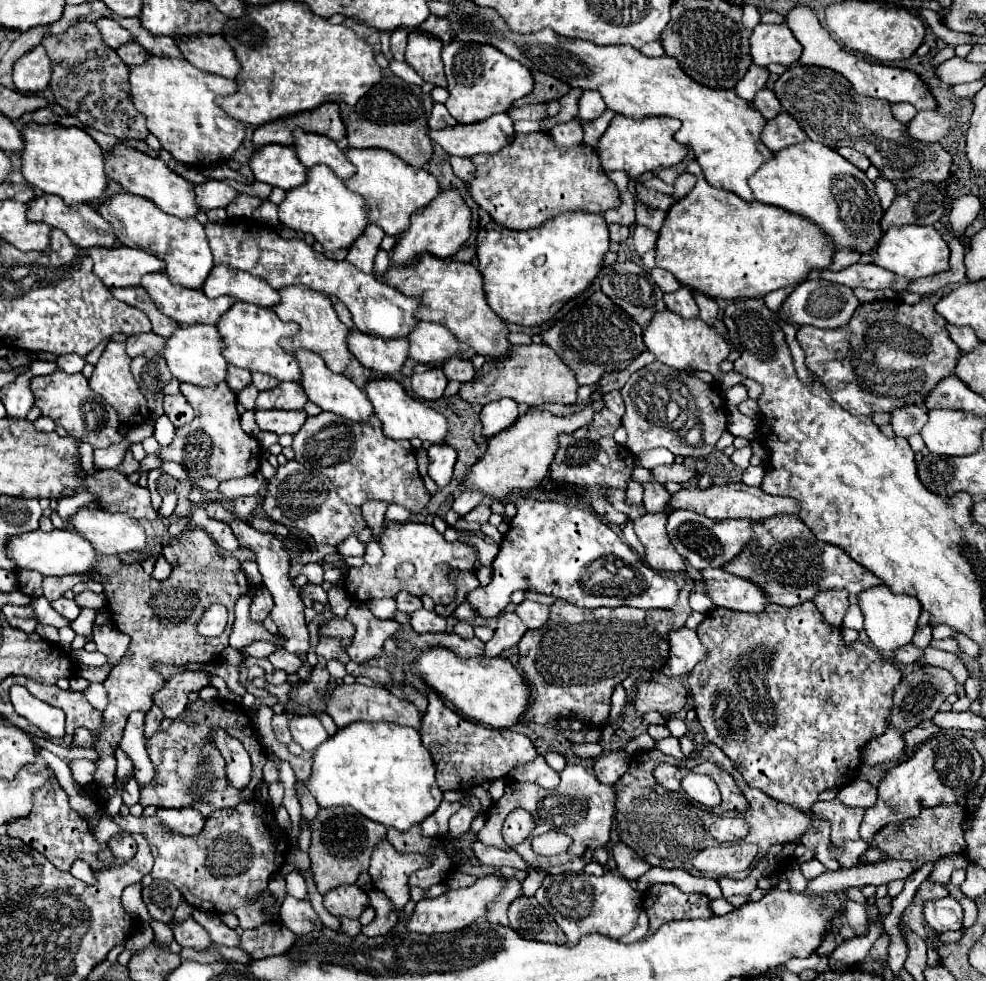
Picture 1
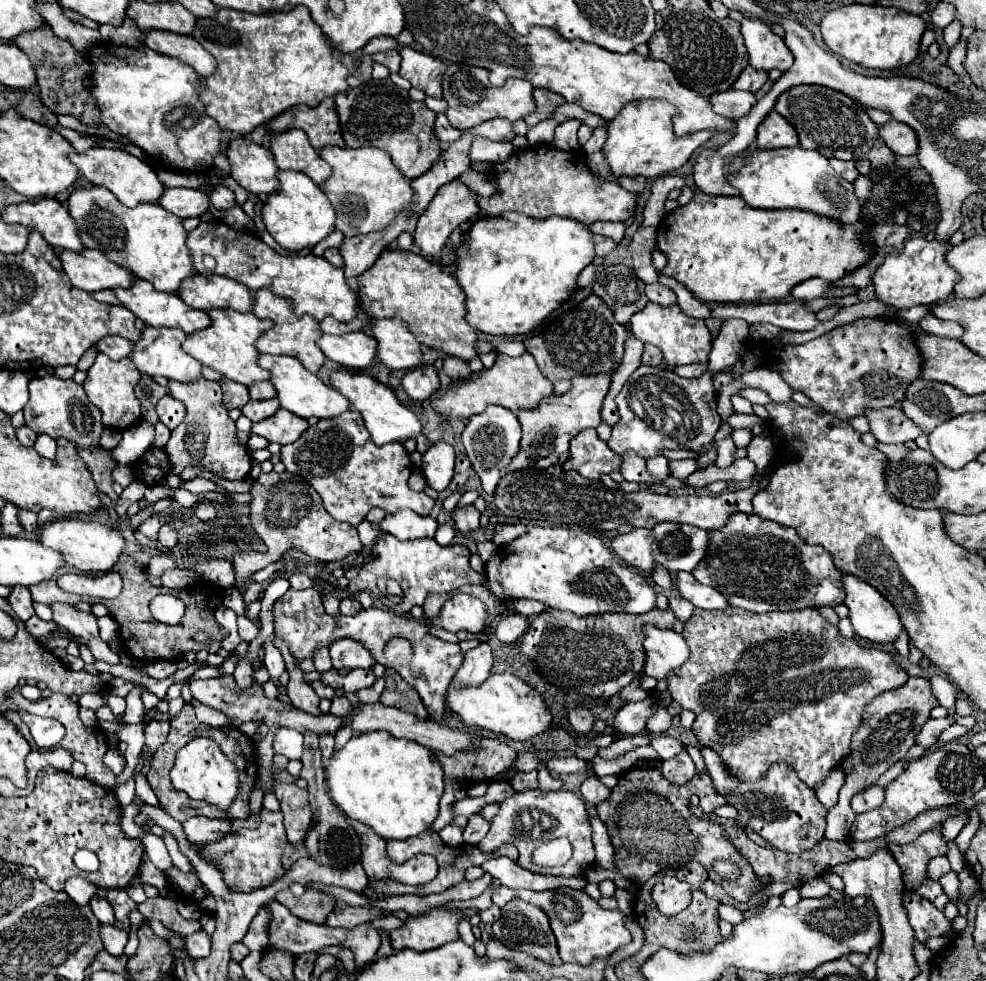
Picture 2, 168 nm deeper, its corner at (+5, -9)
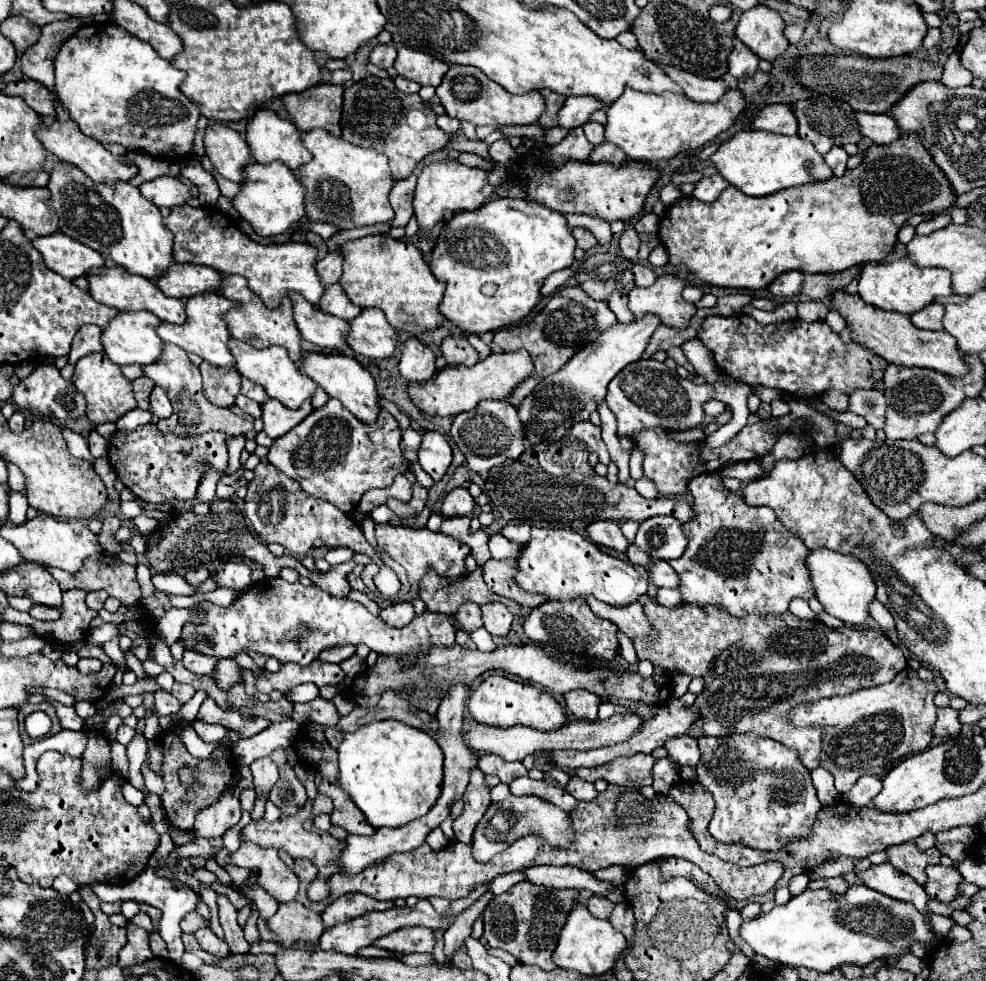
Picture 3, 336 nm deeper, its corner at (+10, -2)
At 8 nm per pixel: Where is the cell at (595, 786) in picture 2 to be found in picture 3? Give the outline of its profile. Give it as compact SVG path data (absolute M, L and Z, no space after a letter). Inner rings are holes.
M575 775L569 779L567 791L569 791L575 799L579 799L579 801L593 801L593 799L597 797L595 785L589 783L589 781L583 781L583 779L575 777Z

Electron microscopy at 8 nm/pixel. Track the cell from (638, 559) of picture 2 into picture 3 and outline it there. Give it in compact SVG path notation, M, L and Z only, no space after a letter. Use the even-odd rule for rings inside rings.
M597 521L597 523L591 523L587 527L587 535L593 543L597 545L603 545L603 547L609 547L621 555L627 553L627 547L631 545L625 535L621 533L621 527L617 521Z

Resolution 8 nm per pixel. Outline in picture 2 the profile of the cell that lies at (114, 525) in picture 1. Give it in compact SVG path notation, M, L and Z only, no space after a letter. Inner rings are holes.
M80 518L46 522L40 530L40 542L46 548L58 550L68 566L74 566L82 572L108 572L118 562L118 556L124 550L124 538L118 530L112 530L110 526L98 520L80 520Z

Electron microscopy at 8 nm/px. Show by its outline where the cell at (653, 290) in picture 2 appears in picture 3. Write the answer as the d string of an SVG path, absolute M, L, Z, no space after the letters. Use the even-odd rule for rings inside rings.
M635 263L633 265L633 275L635 275L635 285L641 285L641 287L651 287L655 283L655 273L649 265L643 265L643 263Z

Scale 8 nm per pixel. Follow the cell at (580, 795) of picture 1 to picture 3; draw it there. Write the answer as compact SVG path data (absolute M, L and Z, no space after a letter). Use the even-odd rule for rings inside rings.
M509 795L499 803L491 803L483 819L477 823L473 833L473 841L475 841L473 857L477 861L489 861L495 853L507 849L515 839L527 837L527 835L543 837L555 849L567 849L575 839L567 811L535 795L521 795L521 797Z

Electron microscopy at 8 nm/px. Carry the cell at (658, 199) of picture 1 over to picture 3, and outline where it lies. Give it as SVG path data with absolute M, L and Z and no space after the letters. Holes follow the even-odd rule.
M601 143L593 149L593 153L589 155L591 163L611 163L615 167L621 167L627 161L627 155L613 143Z

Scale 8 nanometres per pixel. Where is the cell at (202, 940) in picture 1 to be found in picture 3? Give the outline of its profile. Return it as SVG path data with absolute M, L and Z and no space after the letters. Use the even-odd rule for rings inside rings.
M201 927L193 933L193 937L197 939L197 943L201 945L201 949L205 949L207 953L213 953L217 957L227 957L229 955L229 947L223 939L219 939L209 927Z

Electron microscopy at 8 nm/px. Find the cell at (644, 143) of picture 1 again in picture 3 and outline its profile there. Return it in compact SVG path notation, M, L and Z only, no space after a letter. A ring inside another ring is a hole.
M625 87L623 95L609 105L605 141L621 147L633 161L655 163L669 161L685 151L695 151L713 141L721 131L729 129L735 117L743 111L745 99L741 91L731 89L717 103L693 103L691 99L675 93L641 93Z

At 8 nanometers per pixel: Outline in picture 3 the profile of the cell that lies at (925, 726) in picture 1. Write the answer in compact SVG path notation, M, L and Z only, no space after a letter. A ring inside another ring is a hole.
M943 707L937 711L937 721L933 725L933 733L939 737L949 737L961 729L961 723L957 719L957 711L951 707Z

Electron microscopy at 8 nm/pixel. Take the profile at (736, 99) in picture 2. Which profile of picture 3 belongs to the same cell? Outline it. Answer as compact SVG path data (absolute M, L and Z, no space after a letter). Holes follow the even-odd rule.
M663 67L663 71L675 83L681 85L681 89L691 101L697 101L697 103L717 103L731 89L729 83L723 79L701 79L675 67Z

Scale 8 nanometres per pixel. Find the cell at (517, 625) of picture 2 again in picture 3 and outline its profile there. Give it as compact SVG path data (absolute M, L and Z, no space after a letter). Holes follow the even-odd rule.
M503 603L483 605L481 611L483 611L483 627L485 627L491 635L505 637L505 635L509 633L513 615L507 611L507 607L505 607Z

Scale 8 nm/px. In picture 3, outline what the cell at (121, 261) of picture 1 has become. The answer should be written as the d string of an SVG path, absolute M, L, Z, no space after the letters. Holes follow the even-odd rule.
M63 233L37 237L33 241L33 247L43 255L43 261L49 269L53 269L55 273L67 279L85 277L93 269L105 267L105 259L97 251L81 245L79 241Z

